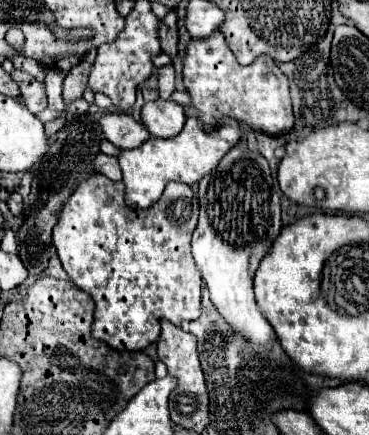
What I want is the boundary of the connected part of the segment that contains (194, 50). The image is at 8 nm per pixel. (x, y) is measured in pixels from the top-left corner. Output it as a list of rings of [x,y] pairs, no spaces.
[[[213,31],[207,39],[191,39],[183,59],[183,83],[191,95],[189,107],[199,113],[205,131],[211,131],[221,119],[237,119],[255,131],[269,135],[289,133],[295,117],[291,109],[289,81],[269,55],[261,55],[255,63],[243,67],[237,63],[221,31]]]

